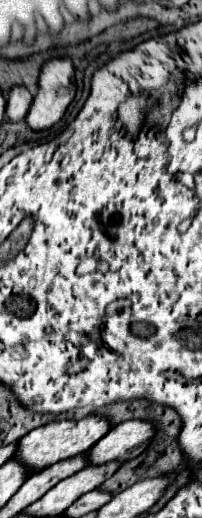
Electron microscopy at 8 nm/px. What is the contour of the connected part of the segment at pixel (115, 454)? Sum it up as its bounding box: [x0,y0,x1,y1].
[86,420,154,464]

